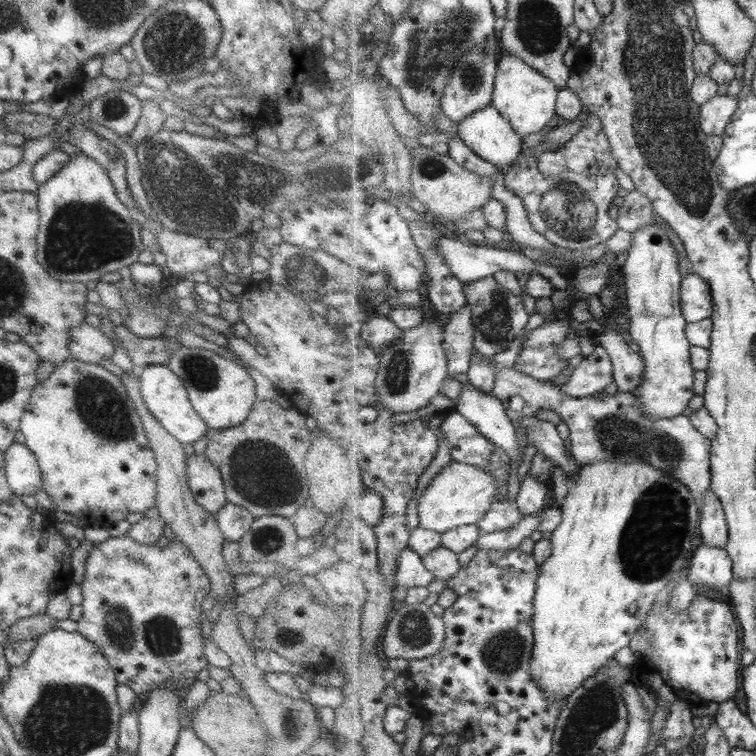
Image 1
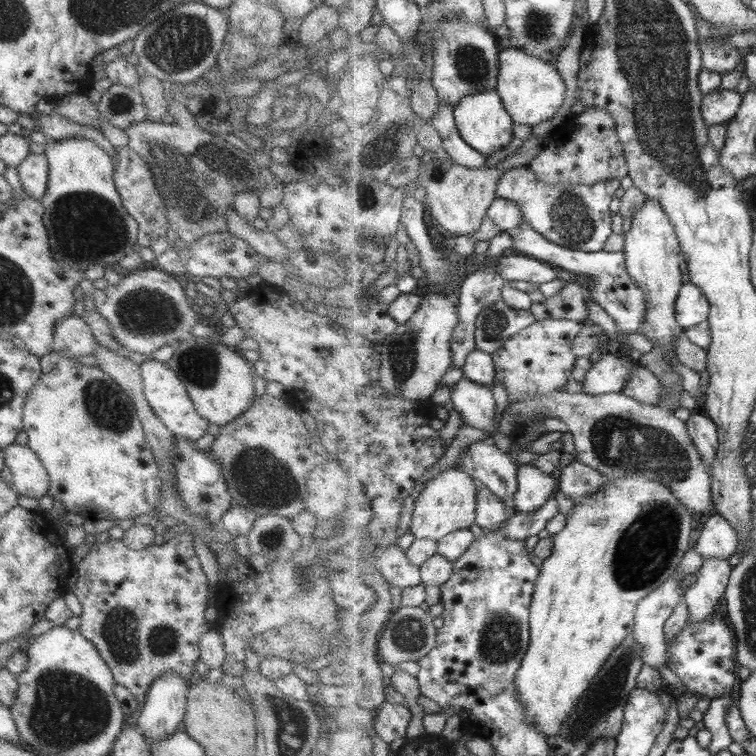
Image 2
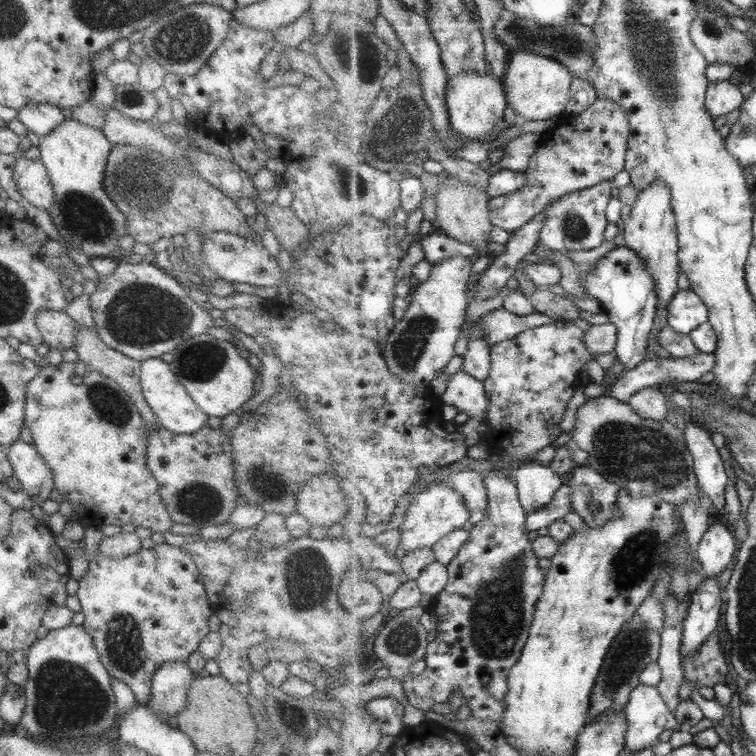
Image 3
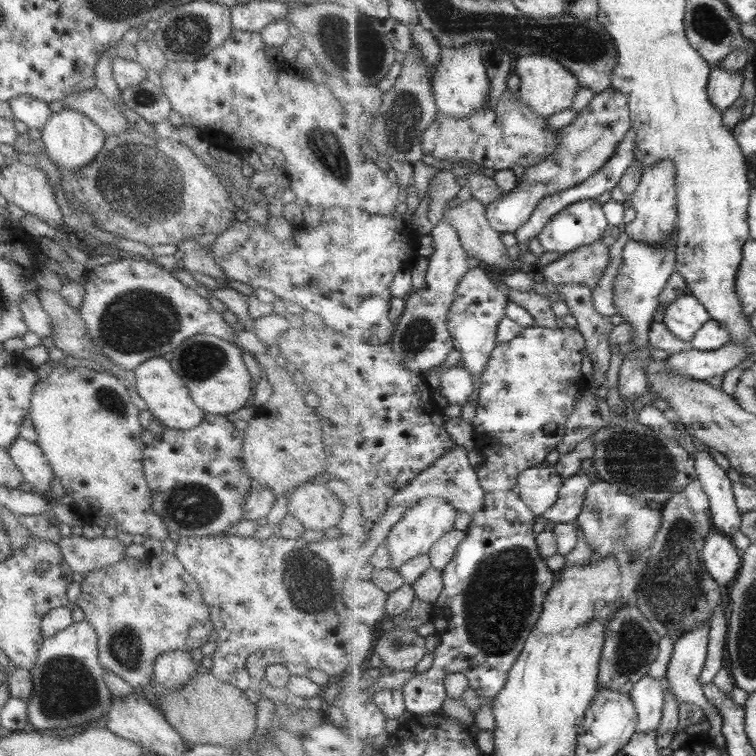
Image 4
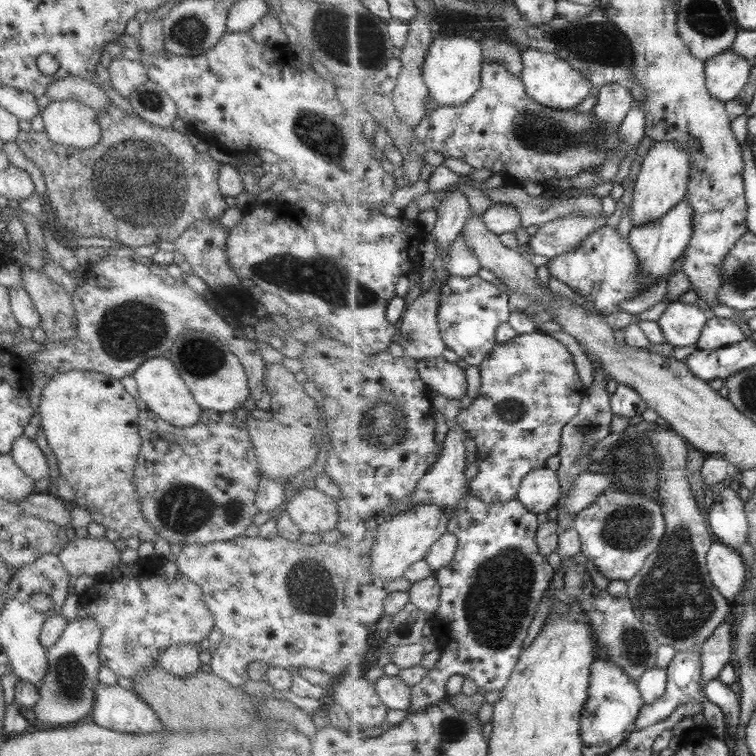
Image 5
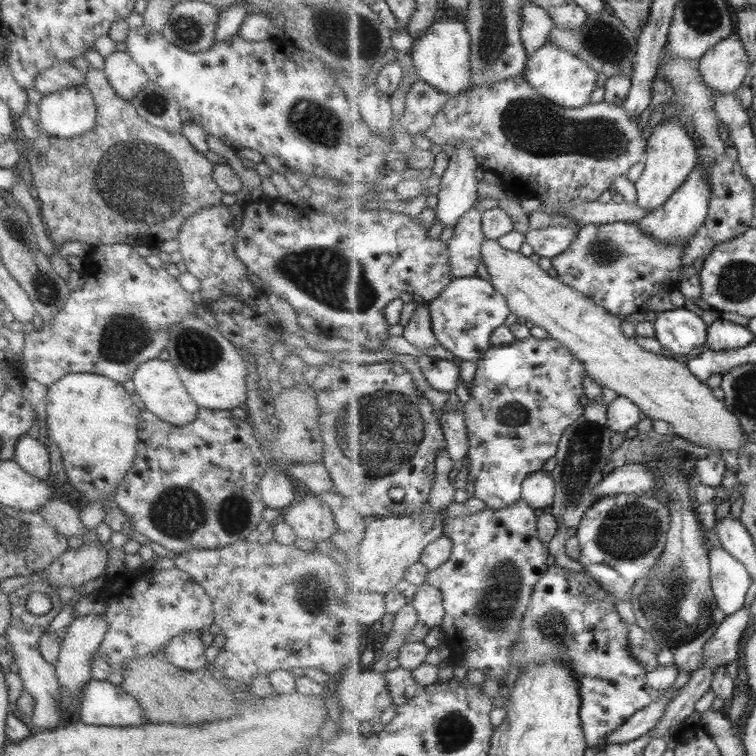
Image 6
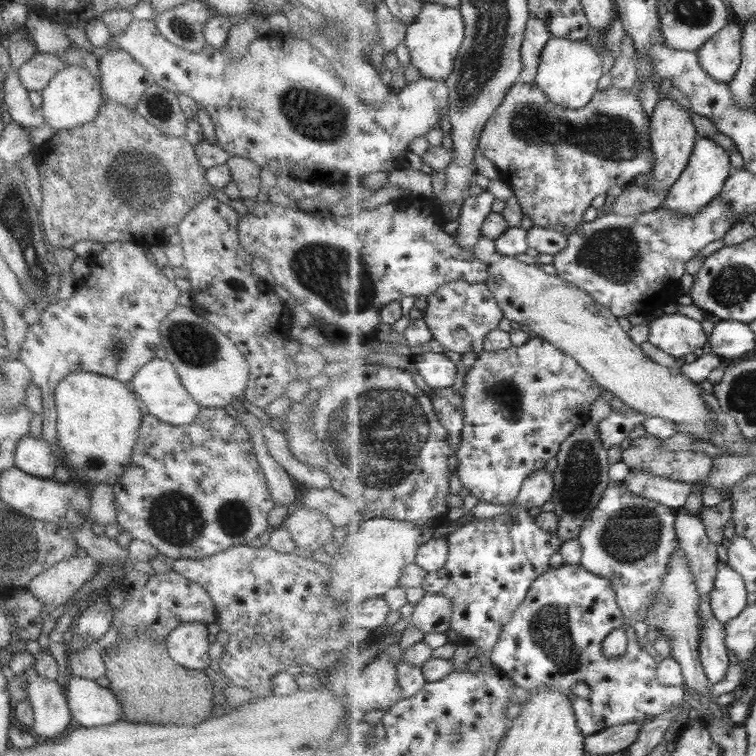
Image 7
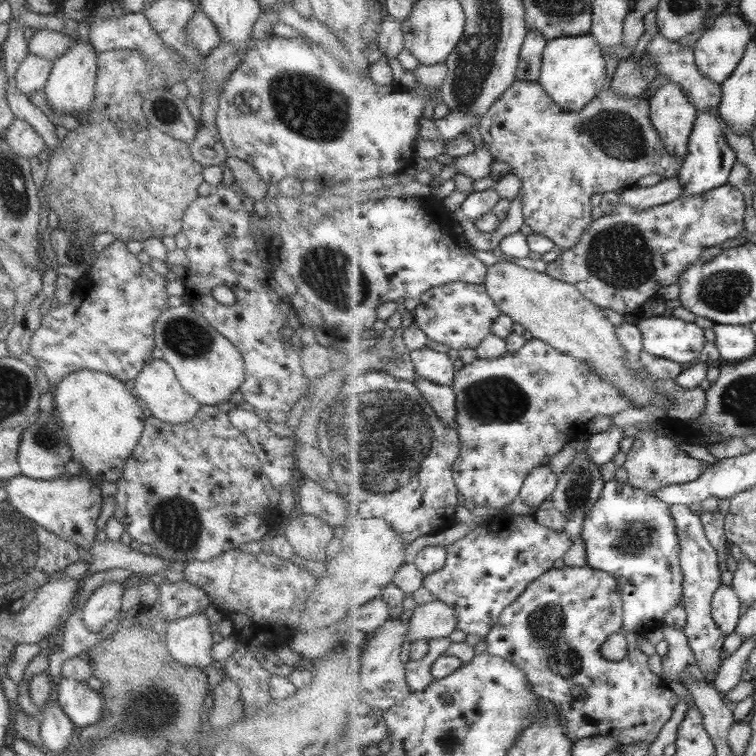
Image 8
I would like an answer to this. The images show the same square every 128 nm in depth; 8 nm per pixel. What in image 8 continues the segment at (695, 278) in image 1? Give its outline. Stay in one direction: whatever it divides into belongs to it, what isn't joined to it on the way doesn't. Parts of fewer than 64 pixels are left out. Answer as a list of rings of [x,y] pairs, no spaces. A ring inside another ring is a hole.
[[[663,315],[640,318],[638,327],[643,333],[644,350],[657,357],[667,358],[689,366],[705,348],[705,330],[695,322]]]

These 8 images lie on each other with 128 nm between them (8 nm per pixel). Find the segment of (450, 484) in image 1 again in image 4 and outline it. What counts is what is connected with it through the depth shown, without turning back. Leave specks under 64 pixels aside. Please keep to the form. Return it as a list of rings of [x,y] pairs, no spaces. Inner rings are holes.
[[[441,496],[427,497],[419,501],[412,509],[404,514],[402,520],[393,528],[391,535],[386,539],[385,556],[382,563],[399,570],[401,565],[421,555],[429,555],[433,545],[436,545],[445,534],[455,530],[455,522],[459,518],[458,508],[454,507]]]

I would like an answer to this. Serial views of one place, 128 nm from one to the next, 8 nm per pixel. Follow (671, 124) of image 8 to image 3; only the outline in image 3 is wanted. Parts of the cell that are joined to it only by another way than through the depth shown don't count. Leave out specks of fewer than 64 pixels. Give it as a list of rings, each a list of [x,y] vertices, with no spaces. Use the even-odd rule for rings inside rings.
[[[657,180],[649,188],[641,190],[637,203],[631,207],[629,223],[623,228],[625,247],[635,250],[645,260],[645,268],[653,274],[659,292],[659,304],[667,308],[669,302],[680,291],[680,242],[676,212],[672,205],[672,190],[667,182]]]

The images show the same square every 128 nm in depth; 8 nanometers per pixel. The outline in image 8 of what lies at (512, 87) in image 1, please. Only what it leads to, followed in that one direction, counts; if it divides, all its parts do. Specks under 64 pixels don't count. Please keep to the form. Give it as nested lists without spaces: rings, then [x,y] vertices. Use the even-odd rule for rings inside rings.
[[[592,34],[548,40],[539,82],[563,110],[581,112],[609,85],[608,62],[603,58],[601,48]]]

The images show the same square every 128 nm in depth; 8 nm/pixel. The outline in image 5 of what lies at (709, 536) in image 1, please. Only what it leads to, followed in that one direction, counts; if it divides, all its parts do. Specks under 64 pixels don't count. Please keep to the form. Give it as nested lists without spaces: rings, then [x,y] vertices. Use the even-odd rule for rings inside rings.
[[[715,540],[709,549],[708,567],[719,592],[731,603],[740,602],[750,574],[743,556],[733,547]]]

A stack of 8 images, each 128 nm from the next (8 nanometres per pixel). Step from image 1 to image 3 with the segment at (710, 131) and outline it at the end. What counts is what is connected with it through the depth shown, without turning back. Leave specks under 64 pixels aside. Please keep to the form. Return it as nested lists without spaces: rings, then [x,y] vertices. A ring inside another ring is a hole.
[[[723,80],[723,82],[713,82],[708,86],[706,104],[709,114],[715,119],[735,112],[744,102],[745,99],[738,84]]]

